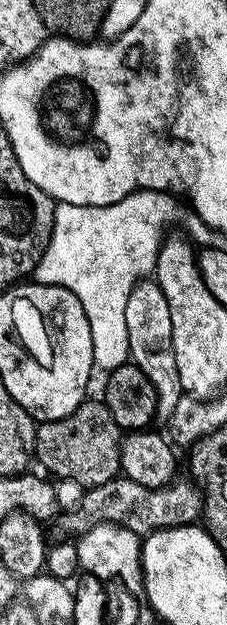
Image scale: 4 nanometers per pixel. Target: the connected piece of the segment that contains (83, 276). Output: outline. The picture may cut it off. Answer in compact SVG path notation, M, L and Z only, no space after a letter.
M136 190L123 200L106 206L55 205L53 235L41 253L32 281L62 286L71 291L87 312L91 324L93 365L108 372L126 365L129 357L127 300L138 282L157 268L157 253L172 222L181 218L181 206L174 195L163 190Z

